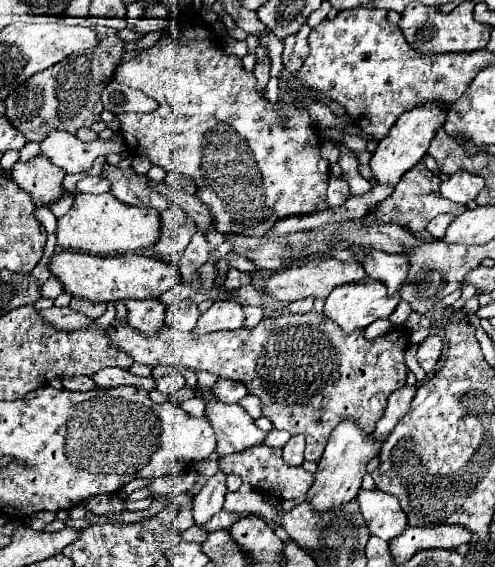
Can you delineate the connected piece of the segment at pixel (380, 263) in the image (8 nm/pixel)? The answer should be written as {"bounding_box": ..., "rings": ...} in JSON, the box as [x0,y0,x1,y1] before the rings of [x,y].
{"bounding_box":[362,249,410,295],"rings":[[[372,249],[362,267],[366,269],[368,277],[372,279],[378,279],[386,285],[388,293],[390,295],[396,295],[402,291],[402,287],[406,285],[408,281],[408,269],[410,269],[410,263],[408,263],[408,257],[406,255],[392,255],[392,253],[380,253],[376,249]]]}

